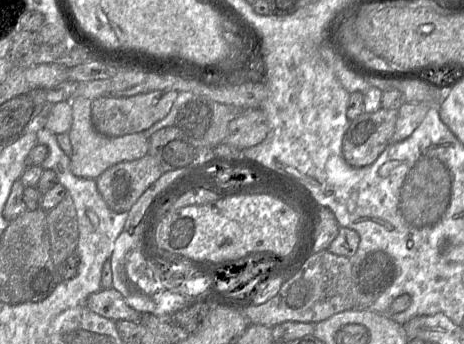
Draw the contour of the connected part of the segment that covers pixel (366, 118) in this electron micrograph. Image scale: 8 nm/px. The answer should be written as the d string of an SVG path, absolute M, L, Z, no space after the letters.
M380 108L350 122L342 140L345 162L355 168L372 164L391 143L397 116L396 109Z

